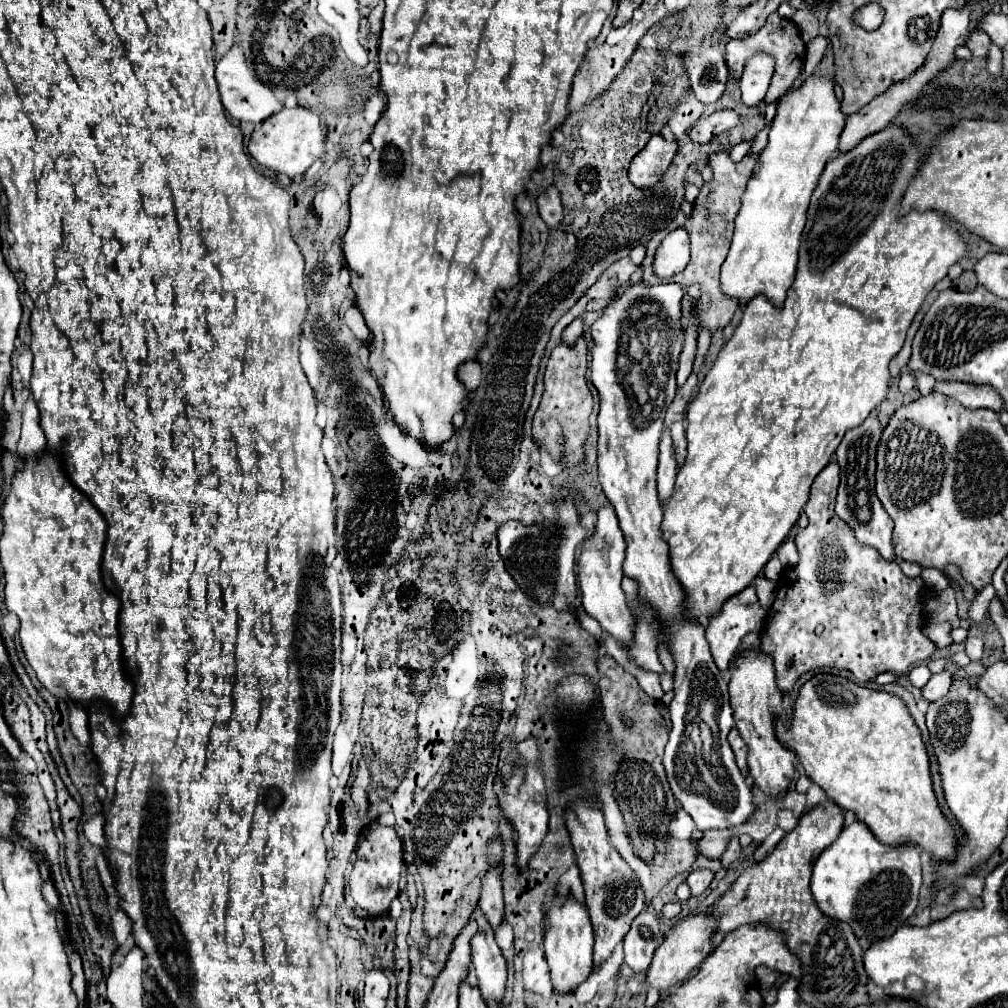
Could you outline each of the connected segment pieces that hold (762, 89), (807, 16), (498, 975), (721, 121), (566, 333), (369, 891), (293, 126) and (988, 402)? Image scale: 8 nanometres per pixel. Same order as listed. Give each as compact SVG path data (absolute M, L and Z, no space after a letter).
M757 54L745 62L739 84L743 92L743 102L747 106L757 106L765 98L773 72L775 72L775 62L767 54Z
M797 10L795 16L793 16L793 22L795 22L795 26L799 26L801 38L803 38L805 42L813 40L813 38L819 34L819 22L817 22L817 18L815 18L811 12Z
M477 912L475 922L479 928L471 938L471 956L479 988L485 1000L493 998L495 1002L501 1002L507 982L507 964L493 938L491 926L487 926L487 918L483 918L483 914Z
M717 110L713 114L709 114L709 116L701 116L699 120L695 120L691 124L691 128L687 130L687 136L691 138L691 142L705 144L713 136L729 130L731 126L737 126L739 120L741 118L733 110Z
M577 318L577 320L573 320L573 322L563 330L561 340L563 340L563 344L567 344L569 348L573 348L581 336L583 336L583 320Z
M375 826L367 832L363 842L357 846L357 860L351 870L351 896L371 916L387 912L391 900L399 894L399 878L403 868L403 844L391 826Z
M295 106L283 108L279 114L267 118L261 126L255 126L249 146L249 154L267 170L285 174L291 180L305 174L305 170L325 154L325 134L319 116L313 110Z
M935 382L933 392L955 398L971 410L975 408L989 408L995 412L1003 410L1003 400L991 386L975 386L975 384L963 384L963 382Z

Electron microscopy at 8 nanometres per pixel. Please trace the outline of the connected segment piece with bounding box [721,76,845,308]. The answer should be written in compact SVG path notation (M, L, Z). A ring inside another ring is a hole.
M811 76L799 90L779 100L769 142L759 154L753 176L743 192L731 250L721 266L721 290L739 304L747 304L761 294L769 298L775 308L785 302L787 288L795 276L797 250L811 192L817 186L827 158L837 154L839 136L845 126L845 116L833 86L835 78Z

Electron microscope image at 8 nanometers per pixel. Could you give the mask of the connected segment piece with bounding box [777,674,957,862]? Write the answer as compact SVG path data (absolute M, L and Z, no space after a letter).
M817 674L799 690L793 728L785 728L781 722L777 722L777 736L785 746L797 752L797 758L801 760L807 776L815 784L819 784L837 806L855 812L857 820L867 824L869 830L879 836L883 844L915 844L929 852L933 862L955 860L955 830L939 810L933 792L929 752L923 744L921 730L917 728L913 716L899 696L857 686L841 676Z

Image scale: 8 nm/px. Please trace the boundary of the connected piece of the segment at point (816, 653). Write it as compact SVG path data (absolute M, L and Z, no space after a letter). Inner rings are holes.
M831 462L825 466L825 470L815 478L815 484L811 488L811 500L807 502L805 506L805 514L809 516L809 526L805 530L799 530L797 536L795 536L795 546L797 546L797 552L799 552L799 562L795 566L789 566L783 570L783 578L779 580L779 586L777 586L777 592L775 592L775 602L769 610L769 616L767 616L767 622L765 622L765 630L761 634L761 652L771 656L773 658L773 664L775 664L775 680L777 680L777 688L781 694L789 694L793 692L793 686L795 682L809 670L815 670L815 668L837 668L837 670L847 670L855 676L855 680L859 684L863 682L869 682L873 680L877 674L885 672L885 670L893 670L897 676L905 674L911 666L919 664L919 662L927 662L933 654L935 654L935 644L921 632L923 624L925 624L925 616L923 616L923 598L927 594L927 586L921 578L909 578L901 572L901 568L895 564L895 562L885 562L885 558L871 546L859 546L859 542L855 542L855 534L851 534L851 528L837 518L835 514L835 494L837 494L837 486L839 486L839 464ZM817 626L823 626L823 632L821 634L815 634L815 628Z

